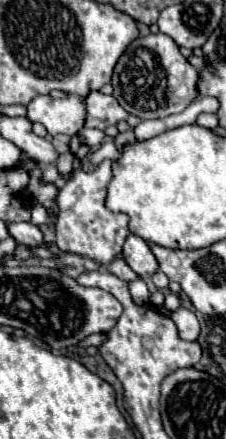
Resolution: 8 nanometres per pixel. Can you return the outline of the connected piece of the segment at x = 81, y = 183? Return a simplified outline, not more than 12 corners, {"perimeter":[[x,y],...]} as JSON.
{"perimeter":[[111,161],[75,165],[59,191],[57,245],[107,265],[129,217],[105,207]]}

